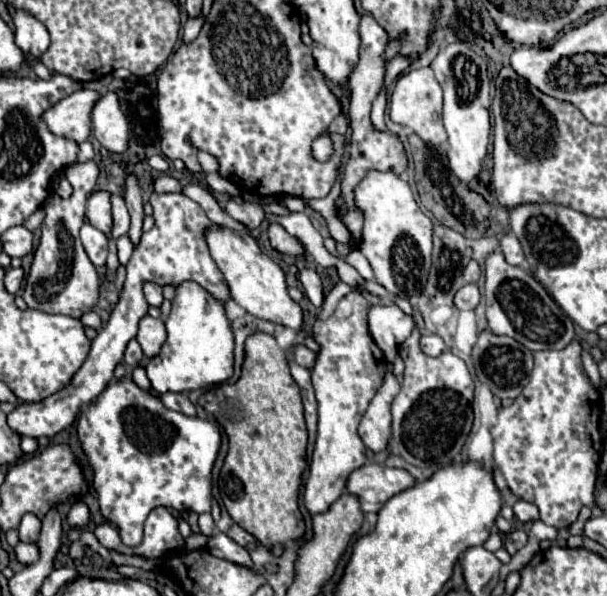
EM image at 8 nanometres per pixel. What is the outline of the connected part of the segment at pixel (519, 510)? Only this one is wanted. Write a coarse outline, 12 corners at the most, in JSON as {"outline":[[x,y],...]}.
{"outline":[[528,501],[514,503],[518,521],[536,521],[538,507]]}

